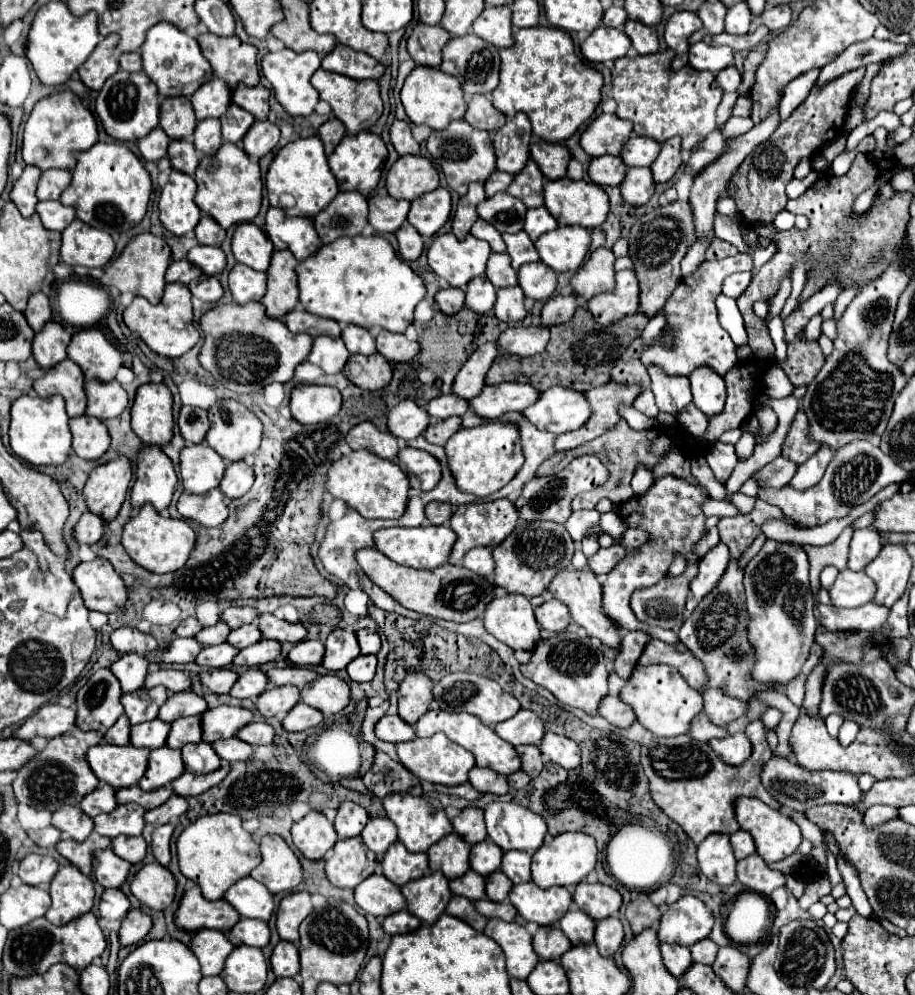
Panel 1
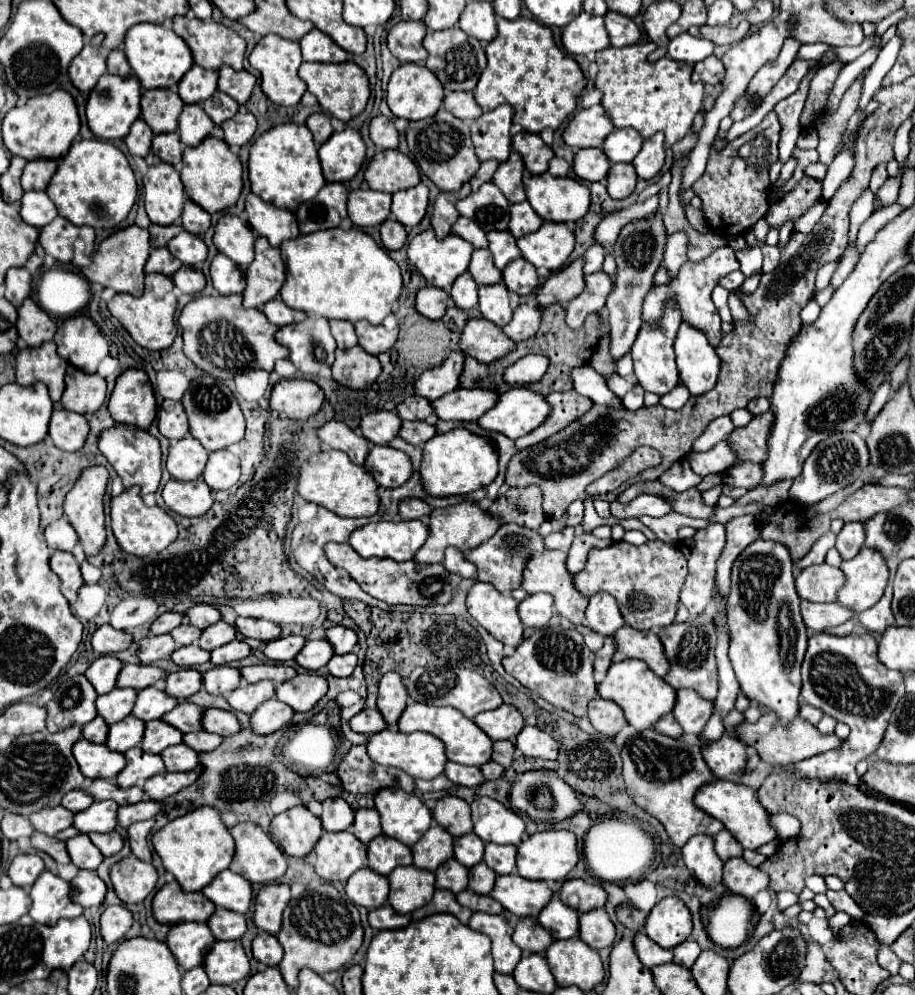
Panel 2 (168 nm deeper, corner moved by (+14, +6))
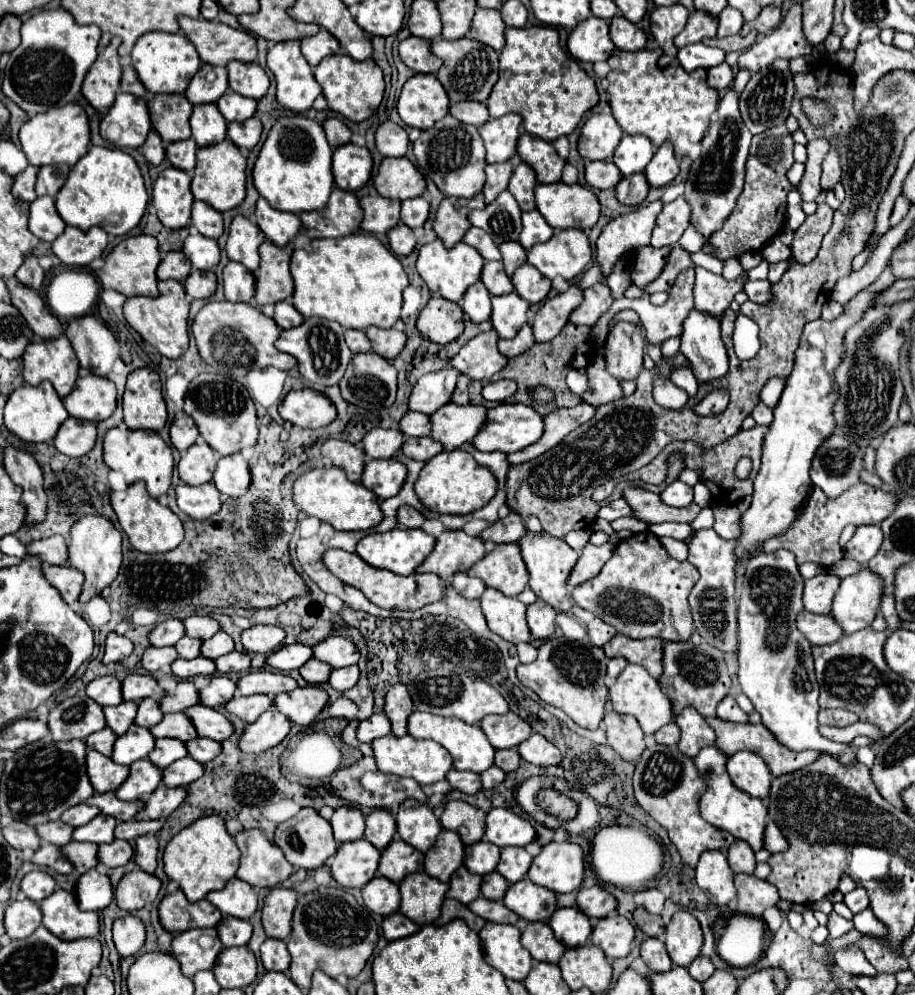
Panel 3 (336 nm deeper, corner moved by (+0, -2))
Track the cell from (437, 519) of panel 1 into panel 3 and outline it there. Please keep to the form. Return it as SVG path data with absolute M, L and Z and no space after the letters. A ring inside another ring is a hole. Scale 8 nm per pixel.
M399 507L397 519L399 519L399 525L409 527L409 529L417 529L417 527L421 527L427 521L425 515L421 511L413 509L413 507Z

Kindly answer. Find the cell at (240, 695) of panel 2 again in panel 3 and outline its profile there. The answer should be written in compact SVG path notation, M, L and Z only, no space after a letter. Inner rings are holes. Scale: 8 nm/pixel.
M235 695L229 703L227 703L227 711L231 711L233 715L241 717L245 723L253 723L255 719L259 719L259 715L267 709L273 707L273 699L269 695Z

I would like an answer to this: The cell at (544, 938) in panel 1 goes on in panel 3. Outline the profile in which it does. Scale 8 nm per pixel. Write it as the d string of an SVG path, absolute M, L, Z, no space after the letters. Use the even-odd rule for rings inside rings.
M529 923L521 935L521 945L531 953L535 961L557 963L565 951L563 943L559 943L547 923Z

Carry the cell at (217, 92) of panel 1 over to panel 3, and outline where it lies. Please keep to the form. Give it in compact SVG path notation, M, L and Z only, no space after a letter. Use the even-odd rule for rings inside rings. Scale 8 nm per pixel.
M201 65L195 77L191 79L185 97L193 105L217 103L225 95L225 91L227 91L227 69Z

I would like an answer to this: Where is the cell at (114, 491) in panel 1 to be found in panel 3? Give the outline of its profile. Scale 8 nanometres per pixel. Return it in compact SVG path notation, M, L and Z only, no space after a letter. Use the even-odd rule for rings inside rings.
M85 515L73 525L69 541L69 563L85 575L83 593L79 597L81 603L87 603L93 595L101 593L103 587L107 587L117 577L121 567L121 533L115 529L111 519L103 515Z

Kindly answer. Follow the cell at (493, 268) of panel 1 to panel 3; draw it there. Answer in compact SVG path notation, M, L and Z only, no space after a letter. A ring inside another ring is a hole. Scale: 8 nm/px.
M487 261L481 273L481 281L485 283L491 295L507 295L513 291L511 277L505 275L501 261Z

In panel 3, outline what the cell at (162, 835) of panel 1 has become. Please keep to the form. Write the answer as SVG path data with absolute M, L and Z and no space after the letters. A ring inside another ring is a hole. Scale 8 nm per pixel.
M143 835L135 841L135 863L147 871L155 873L157 869L157 853L159 853L159 843L155 835Z

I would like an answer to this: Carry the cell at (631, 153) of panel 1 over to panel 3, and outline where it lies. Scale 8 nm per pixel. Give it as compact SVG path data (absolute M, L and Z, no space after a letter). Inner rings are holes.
M623 135L621 143L615 149L615 165L627 177L633 173L641 173L651 161L655 147L645 135Z

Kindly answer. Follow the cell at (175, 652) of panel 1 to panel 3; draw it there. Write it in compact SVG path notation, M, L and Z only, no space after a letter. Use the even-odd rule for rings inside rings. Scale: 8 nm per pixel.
M147 647L141 659L141 665L149 671L155 673L163 667L169 667L177 659L177 649L175 647Z

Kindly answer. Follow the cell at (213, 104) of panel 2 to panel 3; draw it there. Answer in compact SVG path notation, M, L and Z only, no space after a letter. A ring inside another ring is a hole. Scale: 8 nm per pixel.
M227 91L223 95L223 99L219 99L217 107L223 113L223 117L227 119L227 123L233 123L233 121L245 121L245 119L253 117L257 101L247 99L243 95L235 95L233 91Z

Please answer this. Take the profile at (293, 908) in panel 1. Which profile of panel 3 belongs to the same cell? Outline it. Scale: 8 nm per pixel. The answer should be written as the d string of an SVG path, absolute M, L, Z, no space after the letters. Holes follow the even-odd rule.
M275 887L269 891L263 903L263 927L267 937L287 939L291 933L291 917L297 905L297 893L293 889Z

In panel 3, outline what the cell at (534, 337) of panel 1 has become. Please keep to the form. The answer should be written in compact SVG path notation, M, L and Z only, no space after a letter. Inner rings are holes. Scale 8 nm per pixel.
M495 329L479 333L461 347L461 351L451 359L451 365L471 379L489 379L509 361L505 355L501 355L497 341L499 335Z

